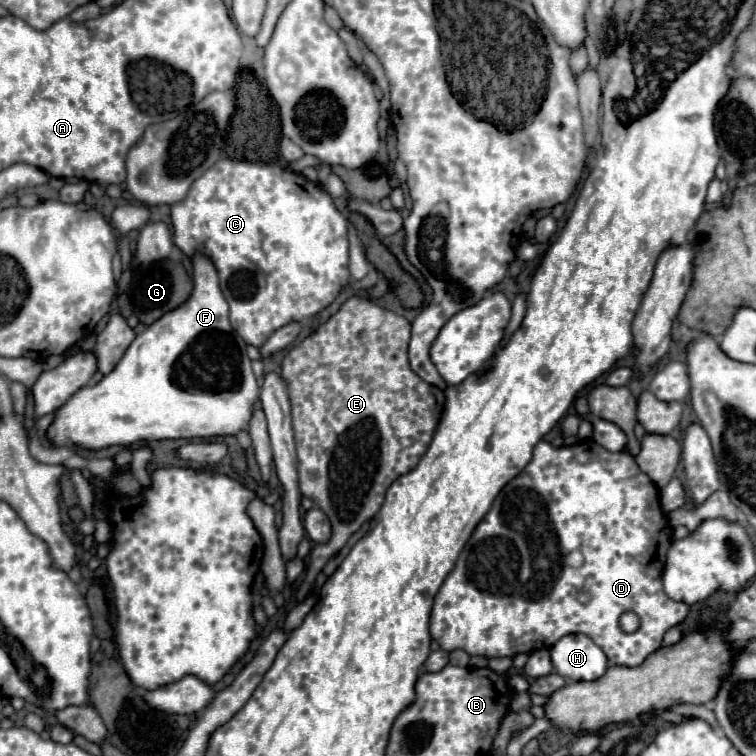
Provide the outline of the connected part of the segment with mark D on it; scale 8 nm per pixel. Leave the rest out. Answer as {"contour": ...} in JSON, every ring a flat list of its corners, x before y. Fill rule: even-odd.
{"contour":[[541,441,533,451,531,463,513,481,509,481,501,489,501,493,493,501,491,511,483,517,483,521,477,525,477,529,473,531,471,539,467,541,465,549,461,551,461,557,457,559,455,569,449,573,449,577,441,585,441,589,439,589,437,597,435,597,433,611,431,611,431,623,429,623,431,637,445,651,463,649,469,655,483,655,483,657,491,659,491,657,515,657,519,653,531,653,531,651,537,651,537,649,551,649,561,637,565,637,569,633,583,633,583,635,589,635,605,651,605,655,607,655,611,665,637,667,651,653,655,653,659,649,659,645,663,641,663,635,671,627,683,623,683,619,689,615,689,605,687,603,673,601,663,591,663,567,665,567,667,549,669,549,669,545,673,541,671,537,673,537,673,529,669,527,669,521,667,521,667,517,665,517,665,513,661,509,657,487,647,477,647,473,643,473,637,467,635,459,629,453,611,453,611,451,603,449,601,445,597,445,595,441,581,441,581,443,571,445,571,447,553,447,553,445,545,443,545,441],[571,551,581,551,581,555,585,557,585,565,581,565,579,569,569,567,565,563,565,557],[625,611,633,611,641,619,641,629,637,629,635,633,623,633,621,627,619,627,619,617]]}

